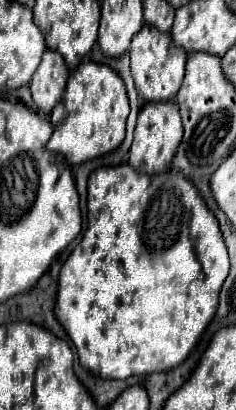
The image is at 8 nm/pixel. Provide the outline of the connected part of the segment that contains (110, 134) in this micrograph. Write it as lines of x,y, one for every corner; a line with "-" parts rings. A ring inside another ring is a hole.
100,63
78,65
66,85
64,97
54,107
50,121
56,125
54,135
48,141
48,149
64,155
66,163
84,163
98,155
114,151
124,139
124,125
128,117
128,95
122,77

